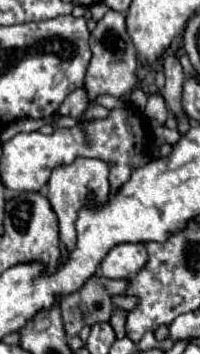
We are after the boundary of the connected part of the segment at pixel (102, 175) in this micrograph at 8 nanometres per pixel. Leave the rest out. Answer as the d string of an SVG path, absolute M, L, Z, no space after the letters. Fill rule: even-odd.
M75 158L73 164L65 164L65 166L57 166L51 174L49 180L49 202L59 218L59 236L65 242L67 250L75 248L77 242L77 232L75 232L75 222L77 222L77 212L79 208L85 204L87 194L95 192L97 202L107 202L109 194L111 194L111 184L109 184L109 170L111 164L105 160L95 160L95 158Z

